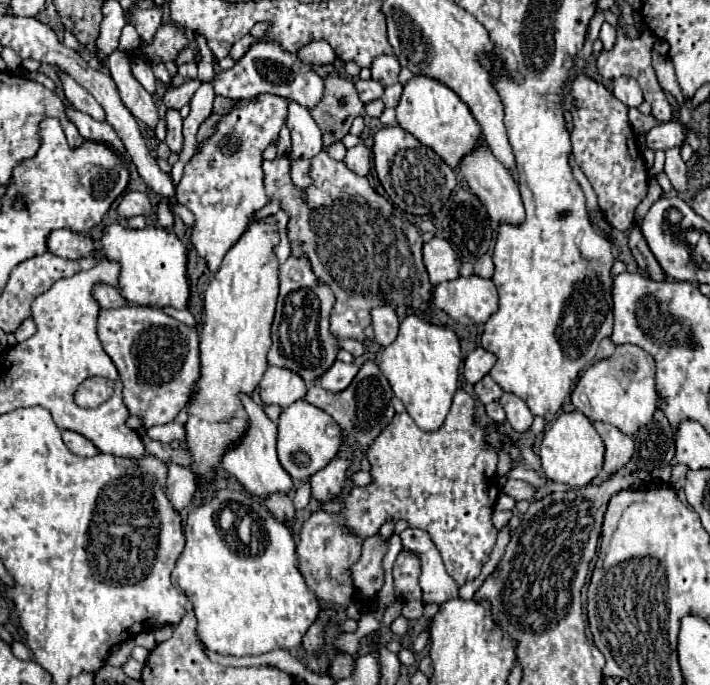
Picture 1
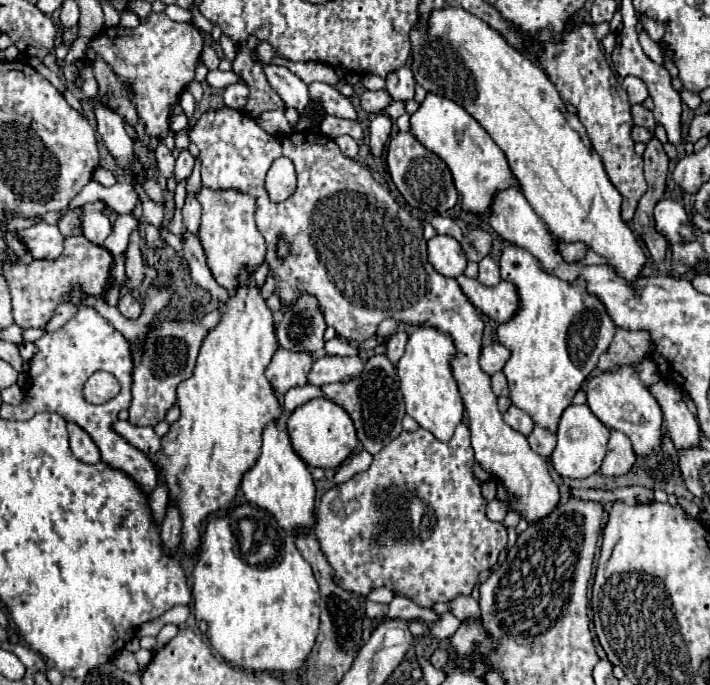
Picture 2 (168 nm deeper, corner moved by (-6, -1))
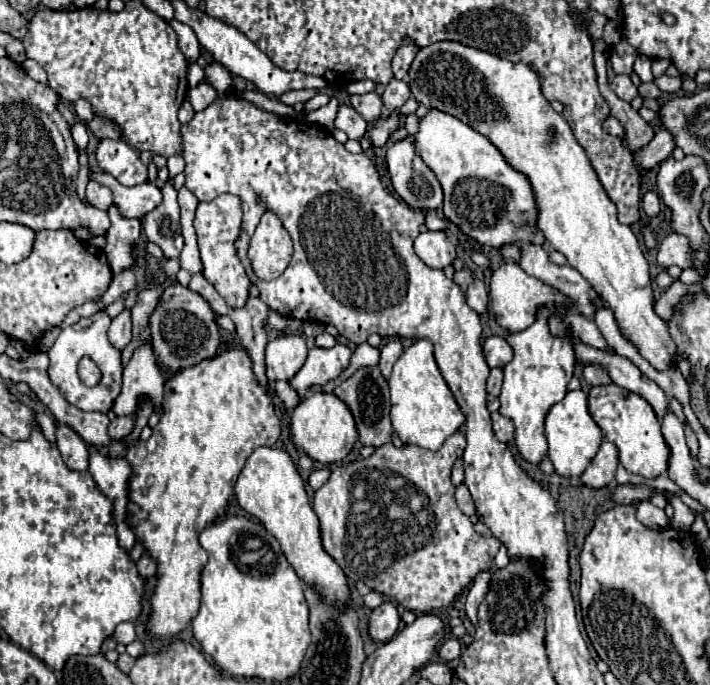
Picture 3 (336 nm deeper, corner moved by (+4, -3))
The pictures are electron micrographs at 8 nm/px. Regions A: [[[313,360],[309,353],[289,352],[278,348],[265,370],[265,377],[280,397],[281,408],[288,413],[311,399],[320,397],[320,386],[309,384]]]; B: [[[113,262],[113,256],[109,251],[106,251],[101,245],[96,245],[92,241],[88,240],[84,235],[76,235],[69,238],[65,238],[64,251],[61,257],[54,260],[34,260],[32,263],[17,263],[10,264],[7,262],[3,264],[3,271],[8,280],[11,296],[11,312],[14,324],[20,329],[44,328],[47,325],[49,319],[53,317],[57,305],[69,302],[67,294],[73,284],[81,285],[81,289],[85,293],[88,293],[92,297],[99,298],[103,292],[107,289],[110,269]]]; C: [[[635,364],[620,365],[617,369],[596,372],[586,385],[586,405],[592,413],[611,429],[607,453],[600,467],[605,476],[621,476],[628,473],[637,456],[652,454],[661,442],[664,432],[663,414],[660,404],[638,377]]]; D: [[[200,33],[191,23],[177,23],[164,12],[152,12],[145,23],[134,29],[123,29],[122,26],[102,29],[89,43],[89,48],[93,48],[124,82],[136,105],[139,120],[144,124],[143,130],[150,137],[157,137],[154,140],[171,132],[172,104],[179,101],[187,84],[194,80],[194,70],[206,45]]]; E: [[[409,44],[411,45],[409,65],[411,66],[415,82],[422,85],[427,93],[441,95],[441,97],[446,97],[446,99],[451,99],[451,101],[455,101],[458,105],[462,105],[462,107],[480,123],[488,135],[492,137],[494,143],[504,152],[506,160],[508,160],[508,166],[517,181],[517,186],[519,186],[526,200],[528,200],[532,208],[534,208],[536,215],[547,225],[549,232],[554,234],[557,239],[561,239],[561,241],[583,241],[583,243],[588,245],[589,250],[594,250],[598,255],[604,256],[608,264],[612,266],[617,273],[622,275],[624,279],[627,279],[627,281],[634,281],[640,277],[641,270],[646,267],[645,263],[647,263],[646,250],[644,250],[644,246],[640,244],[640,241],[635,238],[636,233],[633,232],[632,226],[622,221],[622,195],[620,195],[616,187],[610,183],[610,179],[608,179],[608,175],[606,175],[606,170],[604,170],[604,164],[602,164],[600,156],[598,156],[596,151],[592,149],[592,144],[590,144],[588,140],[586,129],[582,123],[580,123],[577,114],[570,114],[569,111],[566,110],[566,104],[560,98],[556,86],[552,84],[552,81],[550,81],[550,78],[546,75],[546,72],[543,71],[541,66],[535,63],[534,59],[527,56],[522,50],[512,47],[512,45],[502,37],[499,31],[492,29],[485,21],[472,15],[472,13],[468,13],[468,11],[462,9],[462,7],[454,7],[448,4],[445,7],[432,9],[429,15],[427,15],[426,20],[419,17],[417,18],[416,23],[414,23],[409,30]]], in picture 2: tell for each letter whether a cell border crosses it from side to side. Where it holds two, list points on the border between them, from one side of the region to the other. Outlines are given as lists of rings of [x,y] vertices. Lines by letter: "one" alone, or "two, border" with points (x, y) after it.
A: two, border (309, 384), (294, 386), (280, 397)
B: one
C: two, border (611, 430), (620, 430), (629, 439), (636, 456)
D: one
E: one

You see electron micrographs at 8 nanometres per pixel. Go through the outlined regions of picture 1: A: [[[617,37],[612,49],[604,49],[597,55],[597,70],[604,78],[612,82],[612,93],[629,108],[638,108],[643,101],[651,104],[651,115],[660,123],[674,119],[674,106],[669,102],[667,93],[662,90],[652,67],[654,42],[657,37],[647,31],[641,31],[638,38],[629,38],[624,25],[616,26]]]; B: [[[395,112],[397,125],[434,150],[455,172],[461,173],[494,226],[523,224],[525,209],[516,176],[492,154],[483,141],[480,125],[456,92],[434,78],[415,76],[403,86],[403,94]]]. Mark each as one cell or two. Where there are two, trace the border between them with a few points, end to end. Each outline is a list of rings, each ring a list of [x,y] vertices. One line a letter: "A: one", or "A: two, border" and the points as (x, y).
A: two, border (611, 81), (622, 75), (632, 77), (641, 89), (643, 100)
B: two, border (483, 143), (461, 161), (458, 170)

